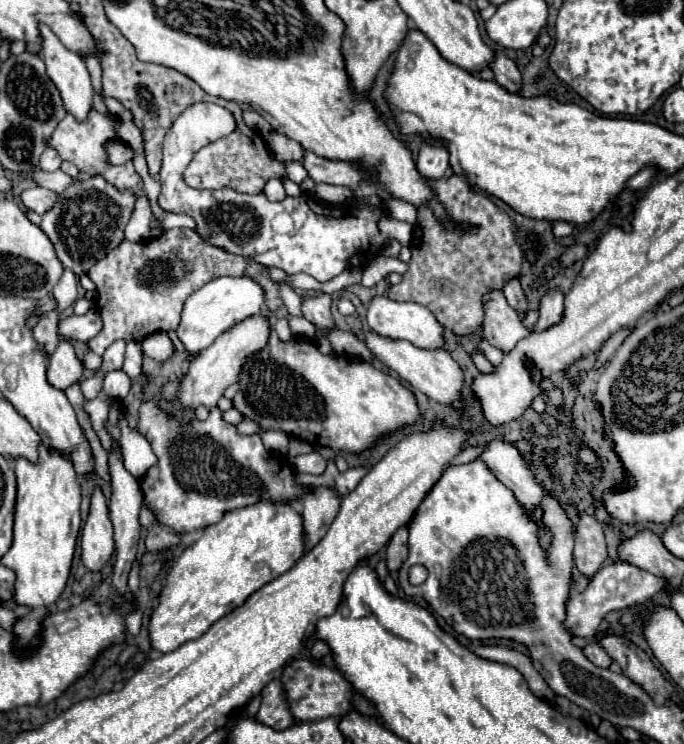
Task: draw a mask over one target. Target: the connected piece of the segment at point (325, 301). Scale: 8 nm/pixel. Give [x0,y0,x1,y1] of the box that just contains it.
[302,295,336,331]

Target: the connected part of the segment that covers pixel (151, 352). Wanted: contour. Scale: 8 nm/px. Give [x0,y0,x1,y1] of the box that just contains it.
[142,331,174,361]

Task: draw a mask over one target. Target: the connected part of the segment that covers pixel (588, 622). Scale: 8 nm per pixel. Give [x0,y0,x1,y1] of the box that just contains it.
[564,563,668,639]

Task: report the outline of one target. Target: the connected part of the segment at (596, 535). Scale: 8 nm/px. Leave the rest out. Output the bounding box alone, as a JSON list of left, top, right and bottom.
[574,511,606,575]

